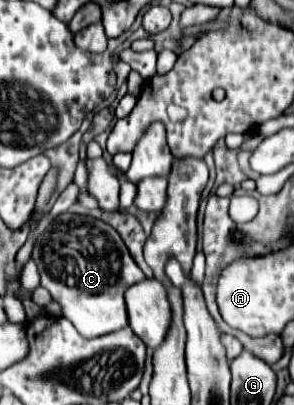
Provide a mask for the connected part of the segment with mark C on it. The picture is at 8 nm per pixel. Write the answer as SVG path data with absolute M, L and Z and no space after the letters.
M63 212L51 224L45 222L39 228L31 258L41 274L41 286L51 292L61 306L61 314L81 336L97 338L127 326L123 294L131 284L145 280L145 274L129 256L125 242L113 226L85 218L93 216Z

